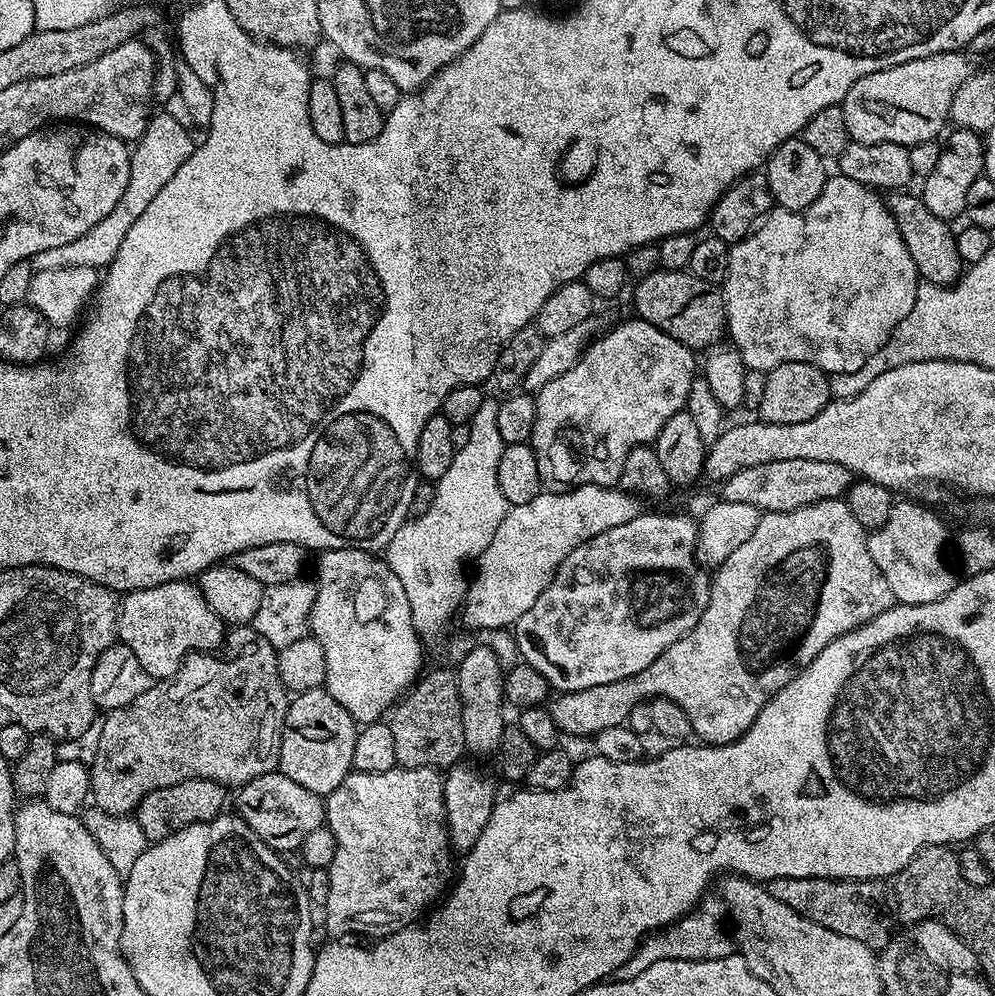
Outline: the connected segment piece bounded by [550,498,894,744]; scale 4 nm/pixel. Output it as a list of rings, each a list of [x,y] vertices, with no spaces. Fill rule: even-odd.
[[[840,498],[823,500],[817,504],[802,506],[798,510],[790,510],[789,512],[763,513],[760,516],[757,529],[754,530],[753,534],[742,546],[734,550],[734,554],[730,554],[720,564],[720,567],[715,569],[710,583],[712,585],[710,600],[700,621],[682,639],[674,642],[674,646],[670,646],[661,656],[654,658],[654,662],[650,662],[650,666],[646,666],[646,670],[642,670],[630,678],[622,678],[618,682],[610,682],[606,686],[589,686],[587,690],[561,692],[555,697],[556,701],[554,701],[555,699],[551,701],[550,711],[552,717],[565,737],[588,736],[588,738],[595,738],[602,730],[610,730],[610,726],[618,726],[625,723],[630,710],[634,710],[634,706],[651,702],[657,696],[661,696],[662,698],[670,698],[674,702],[678,702],[678,706],[682,706],[682,710],[686,710],[686,718],[690,718],[690,726],[693,733],[697,737],[700,735],[699,739],[703,743],[729,744],[734,742],[742,734],[746,734],[746,730],[750,730],[754,718],[758,718],[758,714],[766,706],[766,702],[772,699],[774,694],[778,694],[778,690],[786,687],[795,676],[800,675],[806,666],[810,666],[810,662],[814,662],[814,658],[818,658],[818,654],[822,654],[822,650],[826,650],[826,646],[830,642],[834,642],[834,638],[838,638],[842,634],[846,634],[850,630],[854,630],[874,618],[878,618],[878,614],[885,612],[894,603],[890,586],[886,583],[886,578],[882,578],[882,570],[878,570],[878,566],[874,566],[874,558],[870,558],[868,553],[866,530],[858,522],[858,518],[854,514],[850,514],[848,503]]]

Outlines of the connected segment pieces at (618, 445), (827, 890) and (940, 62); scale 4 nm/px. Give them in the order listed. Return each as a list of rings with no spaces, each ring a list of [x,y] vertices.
[[[639,318],[624,320],[621,324],[616,324],[608,333],[597,335],[581,354],[576,365],[571,366],[570,370],[564,374],[558,374],[553,381],[547,382],[539,391],[535,393],[536,405],[538,406],[538,418],[534,422],[534,434],[530,441],[534,454],[538,458],[538,474],[540,475],[541,485],[548,490],[567,490],[570,488],[580,488],[583,484],[597,484],[603,488],[611,488],[620,484],[622,466],[626,462],[626,454],[630,450],[641,446],[648,446],[655,441],[656,436],[666,426],[666,422],[674,414],[685,411],[690,386],[692,381],[698,376],[698,360],[695,360],[693,349],[682,346],[670,334],[662,334],[658,326],[650,326],[650,322]]]
[[[778,878],[767,881],[766,887],[778,902],[786,902],[790,910],[798,910],[798,914],[810,918],[810,922],[818,922],[818,926],[826,926],[826,930],[834,930],[834,934],[858,938],[858,942],[873,950],[883,948],[892,939],[898,924],[896,890],[883,879]]]
[[[960,50],[930,54],[926,58],[914,58],[910,62],[902,62],[898,66],[890,66],[886,70],[878,70],[874,74],[858,78],[858,82],[850,86],[842,102],[849,141],[857,140],[863,144],[894,142],[911,146],[918,142],[936,140],[939,132],[945,131],[944,123],[949,123],[950,106],[954,102],[954,94],[958,94],[958,86],[962,86],[962,82],[966,82],[966,78],[970,78],[974,71],[974,65],[964,54]]]

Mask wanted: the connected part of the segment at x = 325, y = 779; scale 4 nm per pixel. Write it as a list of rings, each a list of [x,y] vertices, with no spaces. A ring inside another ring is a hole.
[[[321,686],[314,690],[297,692],[289,699],[288,712],[284,716],[284,726],[280,730],[280,762],[278,771],[314,790],[314,794],[327,797],[353,771],[354,738],[358,725],[351,714],[342,710],[338,702]]]

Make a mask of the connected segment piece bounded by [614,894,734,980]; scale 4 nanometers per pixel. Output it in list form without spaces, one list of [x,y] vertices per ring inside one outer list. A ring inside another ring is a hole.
[[[708,894],[687,916],[677,920],[674,924],[668,925],[659,934],[645,936],[640,945],[636,947],[636,953],[614,973],[614,976],[618,980],[629,980],[638,974],[642,974],[642,970],[650,970],[650,966],[654,966],[654,962],[713,960],[714,958],[726,958],[733,955],[733,952],[734,940],[730,935],[728,908],[719,895]]]

